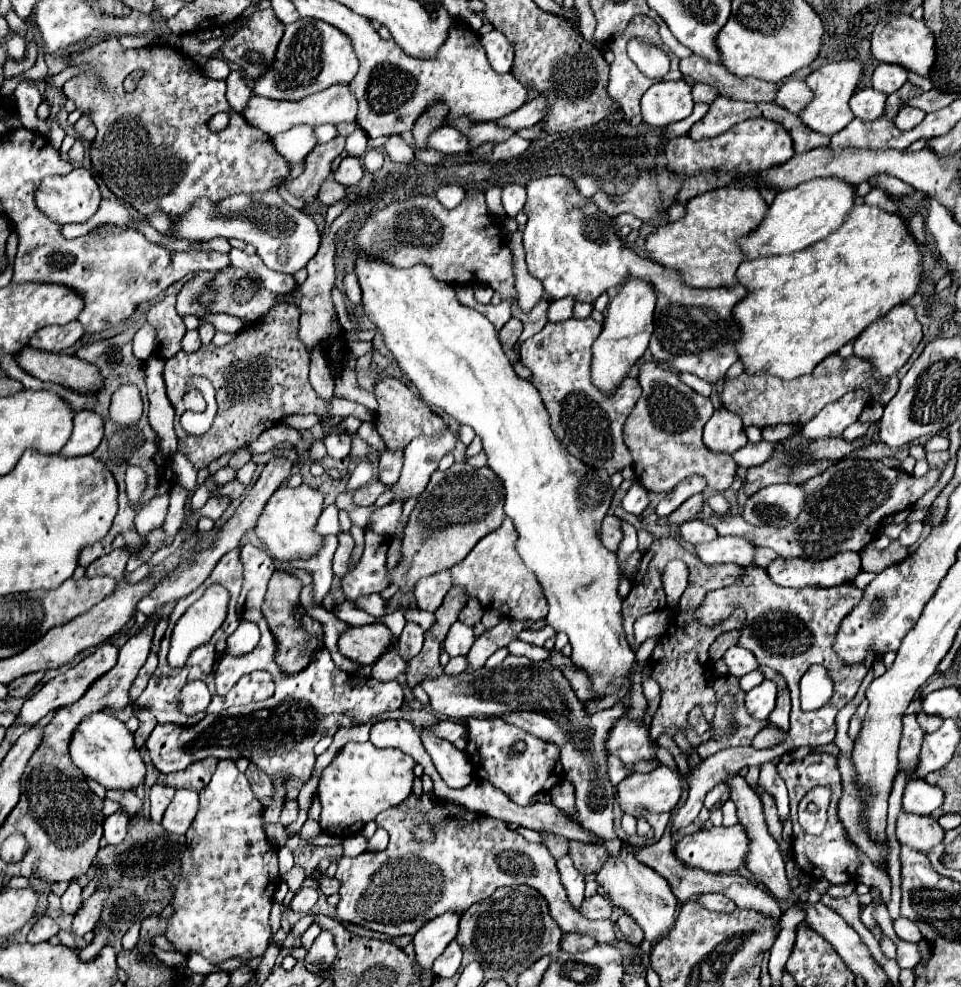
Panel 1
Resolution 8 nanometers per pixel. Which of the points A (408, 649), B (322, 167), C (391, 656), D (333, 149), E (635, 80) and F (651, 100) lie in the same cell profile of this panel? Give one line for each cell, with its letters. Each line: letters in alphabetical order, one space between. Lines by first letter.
A
B D
C
E
F

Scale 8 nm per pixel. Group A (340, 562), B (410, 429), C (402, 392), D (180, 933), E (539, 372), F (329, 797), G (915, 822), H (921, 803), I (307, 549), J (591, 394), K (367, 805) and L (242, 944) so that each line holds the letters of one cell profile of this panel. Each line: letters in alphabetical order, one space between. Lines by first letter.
A
B C
D L
E J
F K
G
H
I

